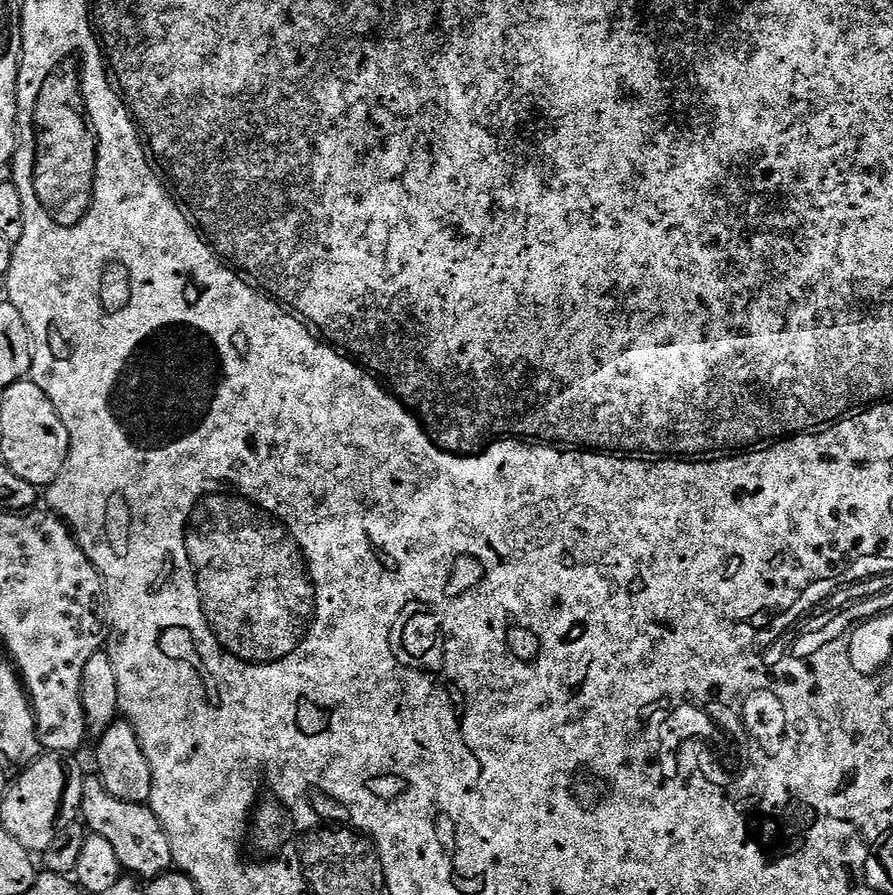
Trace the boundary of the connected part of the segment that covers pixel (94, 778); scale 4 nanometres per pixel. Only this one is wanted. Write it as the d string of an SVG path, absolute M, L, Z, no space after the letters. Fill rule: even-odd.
M85 775L80 812L87 831L106 838L106 842L114 846L114 854L118 854L118 862L125 873L136 878L155 878L173 867L170 842L151 807L148 804L131 804L114 798L99 775Z

